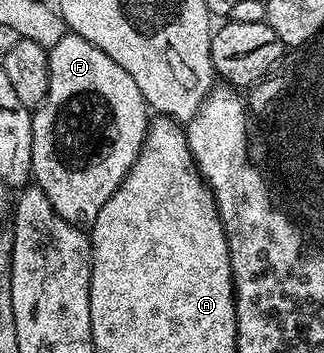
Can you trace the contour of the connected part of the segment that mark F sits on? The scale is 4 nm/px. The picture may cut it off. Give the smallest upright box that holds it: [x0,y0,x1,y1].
[32,32,151,224]

